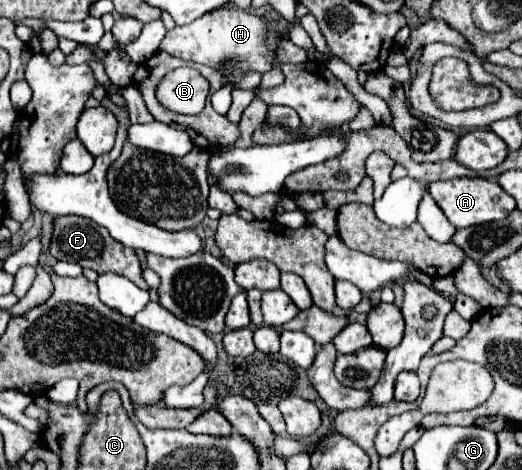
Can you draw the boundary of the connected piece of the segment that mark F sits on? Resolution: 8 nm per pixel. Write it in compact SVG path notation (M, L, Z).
M76 215L58 217L56 223L54 223L54 235L52 235L52 243L50 243L50 253L58 261L78 263L82 267L94 269L100 275L102 273L116 273L116 275L128 277L140 289L148 287L144 283L144 279L142 279L142 267L140 267L140 259L136 257L136 253L132 249L128 249L128 247L122 247L122 243L112 239L112 235L104 227L100 227L98 223L94 223L90 219L76 217Z

